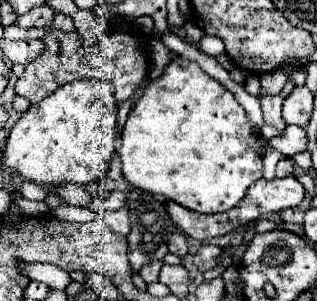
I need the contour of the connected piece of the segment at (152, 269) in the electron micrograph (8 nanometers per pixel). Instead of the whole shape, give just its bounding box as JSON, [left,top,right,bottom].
[141,262,163,284]

